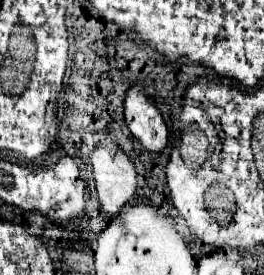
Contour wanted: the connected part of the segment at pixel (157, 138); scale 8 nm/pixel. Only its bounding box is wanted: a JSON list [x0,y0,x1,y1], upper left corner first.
[124,88,168,152]

